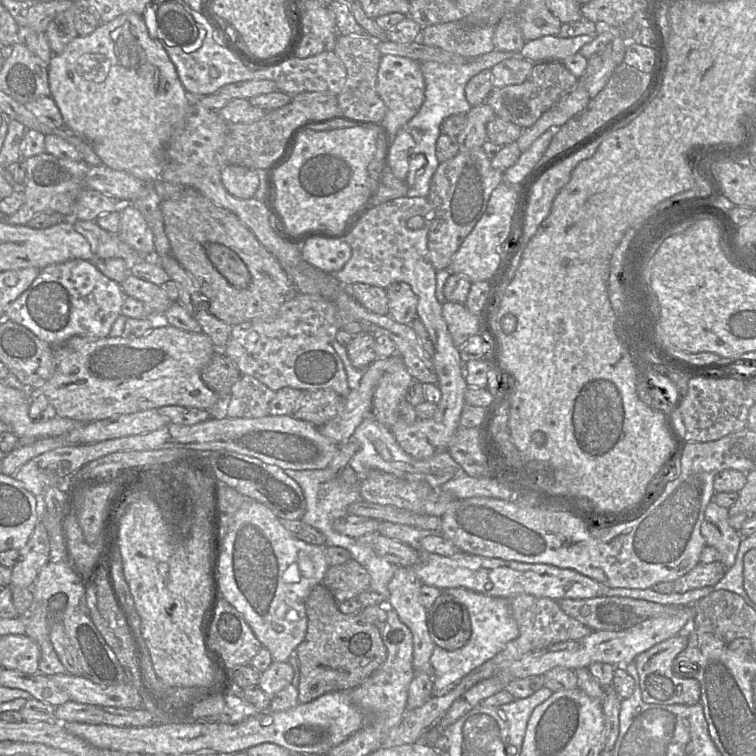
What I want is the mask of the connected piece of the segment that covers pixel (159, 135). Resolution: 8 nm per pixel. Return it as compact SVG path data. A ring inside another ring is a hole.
M132 12L124 13L107 23L100 23L89 35L75 37L61 53L53 54L51 57L48 65L48 83L51 97L62 114L64 127L72 134L87 141L103 165L127 172L146 184L153 184L160 178L167 164L166 148L168 143L183 126L186 117L190 113L193 98L184 89L176 68L163 46L150 37L142 15Z

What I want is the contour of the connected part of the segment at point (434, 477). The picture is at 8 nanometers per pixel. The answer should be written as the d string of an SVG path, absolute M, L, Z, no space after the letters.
M371 415L358 425L351 439L358 442L359 449L350 459L349 465L361 477L371 470L379 470L398 478L423 480L439 489L442 484L464 472L448 451L424 460L415 459L401 448L390 429L379 424Z

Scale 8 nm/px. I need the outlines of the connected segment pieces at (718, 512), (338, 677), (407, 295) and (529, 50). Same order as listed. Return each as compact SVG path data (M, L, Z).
M713 500L707 505L701 524L701 534L706 545L716 548L721 554L721 562L728 569L736 561L742 541L739 531L729 524L728 508L719 506Z
M322 582L311 589L305 607L307 632L304 640L295 649L300 667L299 703L309 703L328 692L350 691L385 662L387 649L381 627L369 622L361 614L341 613L338 602Z
M394 282L386 288L388 315L396 322L411 324L417 317L418 298L406 282Z
M581 35L572 38L543 36L536 40L526 41L520 55L533 63L544 61L561 61L580 51L590 43L595 35Z

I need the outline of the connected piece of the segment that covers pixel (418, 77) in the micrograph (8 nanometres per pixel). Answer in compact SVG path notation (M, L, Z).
M383 55L377 74L377 93L386 106L386 114L380 122L383 125L387 142L392 146L393 139L399 130L420 110L425 98L425 82L420 63L410 58Z

